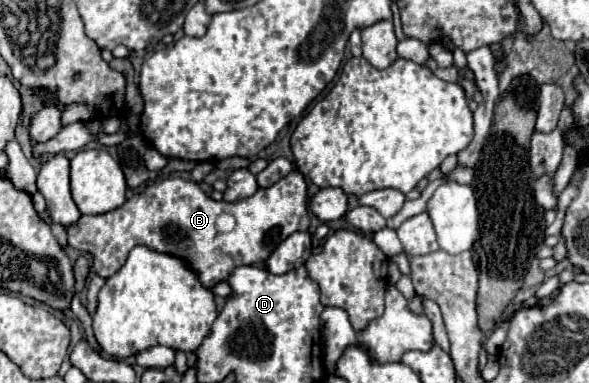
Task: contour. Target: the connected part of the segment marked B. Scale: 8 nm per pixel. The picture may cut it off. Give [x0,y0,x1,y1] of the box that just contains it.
[68,162,310,290]

